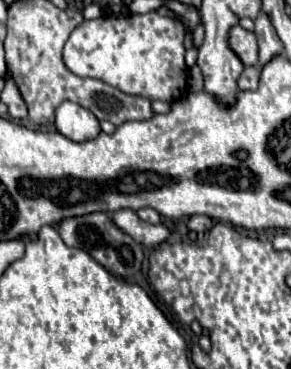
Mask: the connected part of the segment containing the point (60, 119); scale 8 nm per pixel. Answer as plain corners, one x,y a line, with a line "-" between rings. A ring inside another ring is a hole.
64,101
56,109
56,129
72,141
96,139
102,131
94,113
72,101

